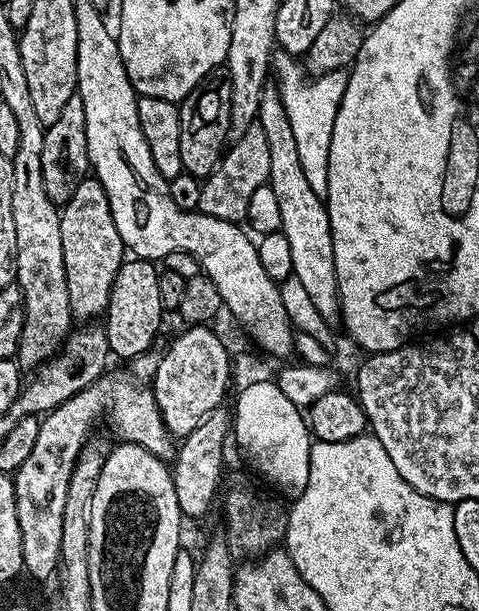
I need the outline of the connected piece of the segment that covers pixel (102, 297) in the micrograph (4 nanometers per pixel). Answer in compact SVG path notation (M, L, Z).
M86 177L82 179L80 185L75 189L75 193L71 193L71 197L60 208L61 212L61 232L63 233L63 265L65 266L65 276L67 277L67 297L71 305L71 313L74 320L89 319L85 321L93 321L96 315L104 316L109 310L109 294L113 288L115 277L119 273L121 264L127 258L127 248L123 240L119 237L119 229L115 229L115 217L111 217L111 205L107 201L107 193L103 189L103 185L96 179L96 177Z

